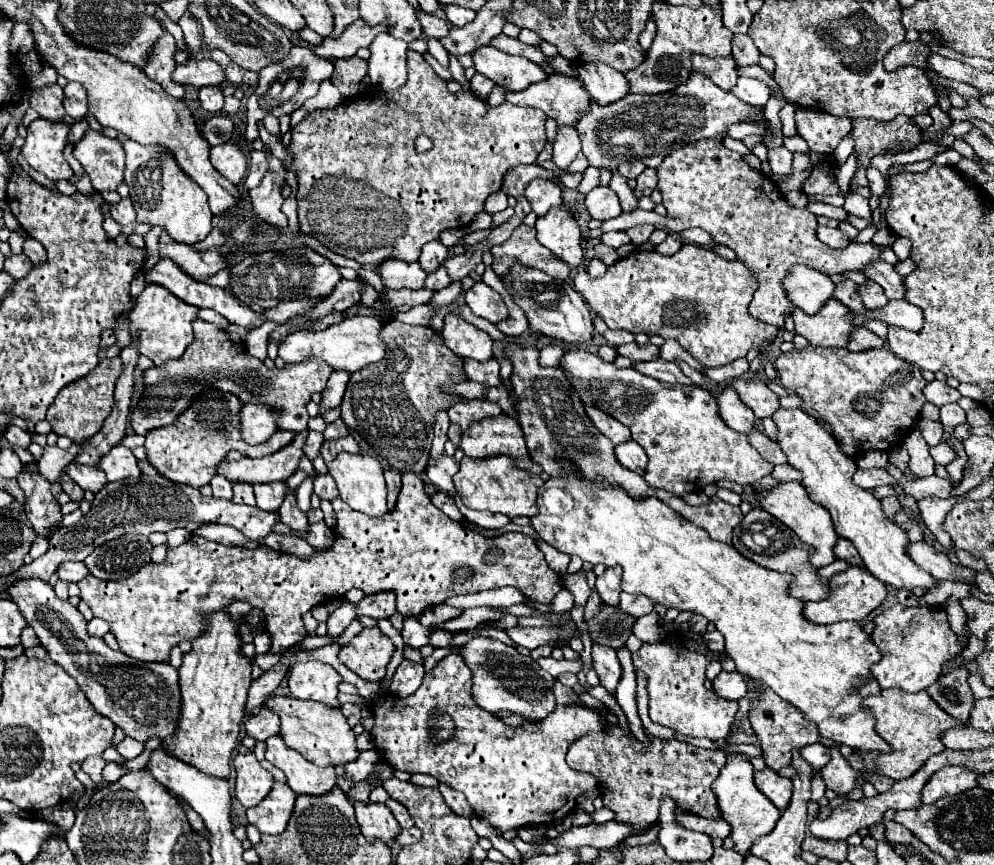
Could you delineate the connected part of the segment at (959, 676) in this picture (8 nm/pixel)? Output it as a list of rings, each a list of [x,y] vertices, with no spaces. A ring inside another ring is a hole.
[[[957,666],[947,670],[937,682],[933,682],[927,692],[931,694],[931,698],[935,698],[935,702],[953,718],[961,720],[963,724],[967,724],[969,718],[969,710],[973,706],[973,694],[971,688],[967,684],[967,668],[965,666]]]

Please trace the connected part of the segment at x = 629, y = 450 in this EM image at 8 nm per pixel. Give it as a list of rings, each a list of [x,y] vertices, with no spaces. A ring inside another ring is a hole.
[[[627,440],[621,446],[615,446],[615,454],[617,454],[617,460],[621,460],[621,464],[625,464],[625,468],[635,470],[637,474],[645,472],[647,454],[635,440]]]

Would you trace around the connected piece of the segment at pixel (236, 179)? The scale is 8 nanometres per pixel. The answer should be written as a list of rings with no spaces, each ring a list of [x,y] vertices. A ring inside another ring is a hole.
[[[219,144],[211,148],[213,168],[233,184],[239,184],[247,172],[247,156],[235,144]]]

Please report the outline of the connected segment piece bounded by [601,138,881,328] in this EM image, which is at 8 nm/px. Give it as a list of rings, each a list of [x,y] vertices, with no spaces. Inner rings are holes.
[[[721,138],[699,140],[671,152],[661,166],[657,166],[657,176],[667,216],[635,210],[603,222],[601,230],[627,230],[637,224],[655,224],[669,232],[683,232],[693,226],[703,228],[719,244],[729,246],[737,258],[751,268],[759,288],[753,294],[749,312],[767,324],[781,328],[785,316],[795,310],[795,304],[783,294],[783,280],[791,266],[805,264],[833,276],[855,270],[861,272],[869,262],[875,262],[881,256],[881,246],[873,242],[851,242],[845,250],[831,250],[825,246],[815,234],[815,216],[807,208],[787,206],[777,184],[763,172],[751,170],[739,154],[721,144]]]

